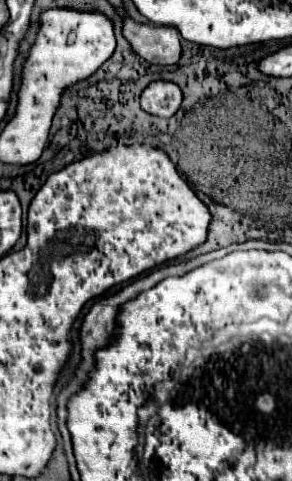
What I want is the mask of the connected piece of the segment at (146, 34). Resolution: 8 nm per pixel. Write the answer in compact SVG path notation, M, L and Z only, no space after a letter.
M125 17L123 35L131 43L133 51L149 63L171 65L181 57L179 31L173 27L157 29L153 25L137 25L135 21Z

